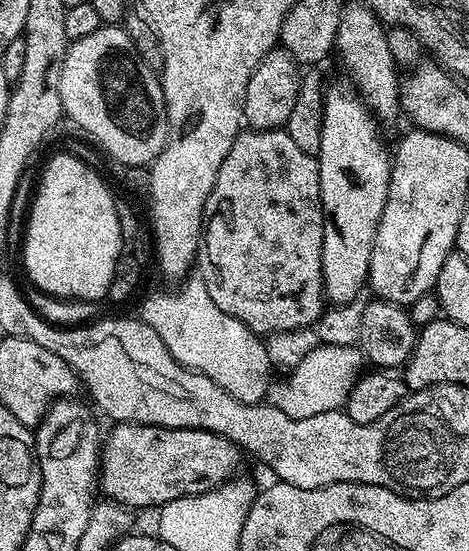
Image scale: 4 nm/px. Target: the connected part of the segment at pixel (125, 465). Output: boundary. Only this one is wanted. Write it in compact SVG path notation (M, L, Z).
M116 423L113 426L113 431L103 436L102 450L100 452L100 473L98 476L98 487L102 492L104 490L103 498L113 503L122 503L129 509L137 509L136 507L153 507L159 509L165 503L181 499L182 497L190 497L191 495L204 495L207 491L212 491L216 487L221 487L229 479L237 474L236 471L240 467L240 458L242 452L236 444L229 441L226 437L222 437L213 431L203 431L202 429L190 429L189 427L155 427L149 423Z

